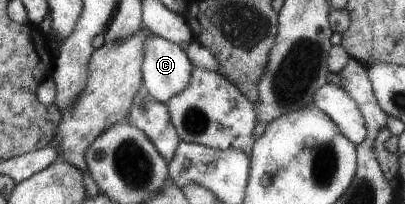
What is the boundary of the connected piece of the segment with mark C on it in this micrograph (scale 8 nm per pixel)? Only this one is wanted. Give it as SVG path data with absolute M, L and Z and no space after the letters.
M155 34L143 39L142 91L159 103L183 91L191 79L193 66L179 46Z

